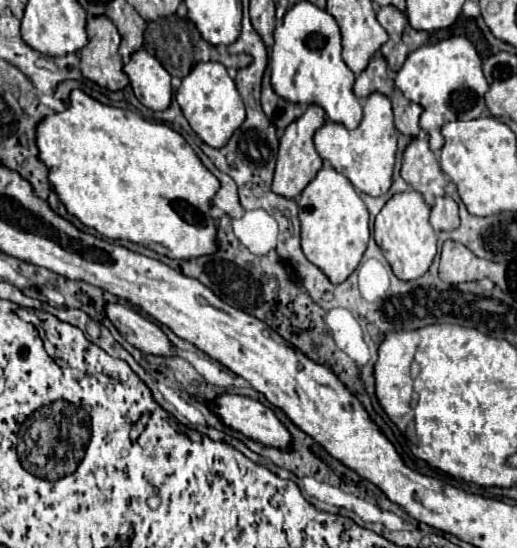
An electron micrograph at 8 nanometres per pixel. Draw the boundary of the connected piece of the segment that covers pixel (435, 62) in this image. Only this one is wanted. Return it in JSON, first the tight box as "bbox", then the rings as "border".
{"bbox":[394,35,488,153],"border":[[[453,35],[412,51],[402,69],[396,73],[394,81],[408,101],[422,107],[420,127],[428,133],[430,149],[434,153],[444,145],[444,137],[440,133],[444,123],[456,119],[476,119],[482,115],[482,111],[486,111],[484,93],[488,91],[488,83],[482,75],[482,61],[474,45],[463,36]]]}

